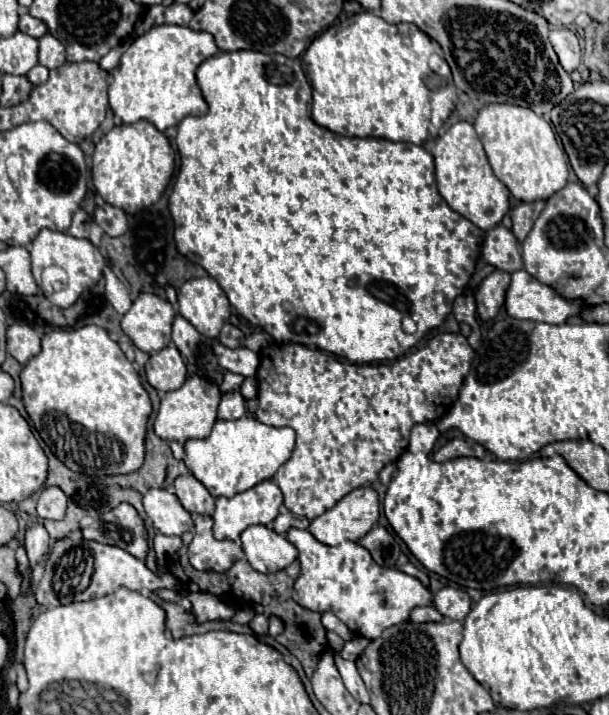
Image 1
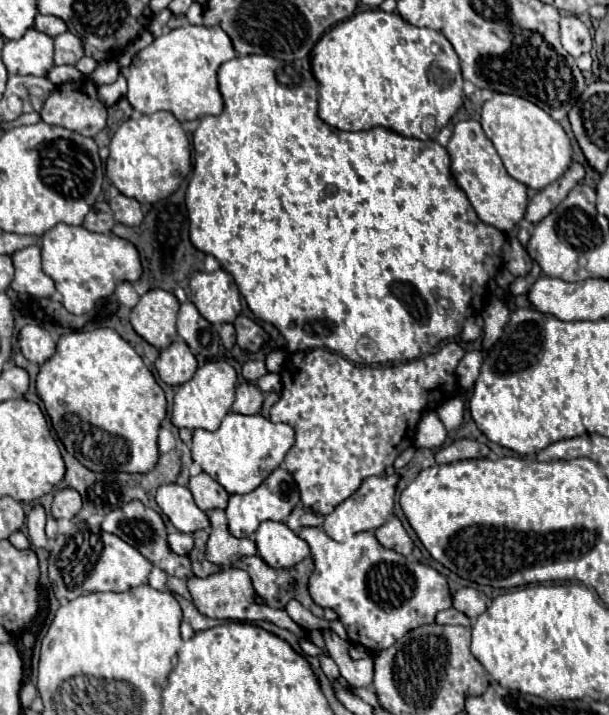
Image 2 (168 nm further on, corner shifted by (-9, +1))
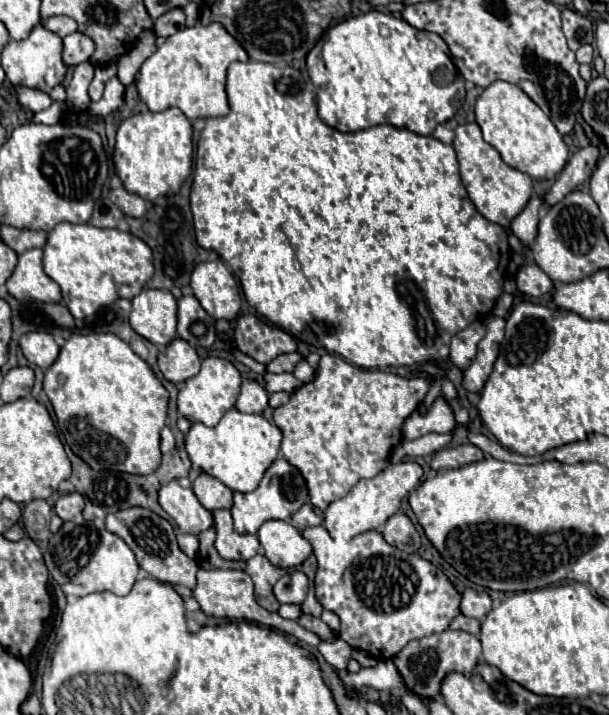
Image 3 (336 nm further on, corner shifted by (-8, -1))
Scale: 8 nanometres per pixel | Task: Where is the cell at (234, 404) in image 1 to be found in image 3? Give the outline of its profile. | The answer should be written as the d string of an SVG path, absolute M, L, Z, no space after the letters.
M252 379L242 381L242 391L236 401L236 409L240 413L262 413L266 409L266 405L268 405L266 389Z

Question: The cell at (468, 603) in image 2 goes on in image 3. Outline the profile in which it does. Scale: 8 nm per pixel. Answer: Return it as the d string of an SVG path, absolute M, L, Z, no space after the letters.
M466 589L462 593L462 603L460 603L460 611L466 617L474 617L474 619L484 619L486 613L492 609L492 601L488 597L488 593L478 593L474 589Z

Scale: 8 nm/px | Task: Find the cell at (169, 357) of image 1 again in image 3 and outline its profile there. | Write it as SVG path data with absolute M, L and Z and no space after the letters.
M176 337L158 355L158 367L170 383L182 383L200 371L200 359L186 341Z

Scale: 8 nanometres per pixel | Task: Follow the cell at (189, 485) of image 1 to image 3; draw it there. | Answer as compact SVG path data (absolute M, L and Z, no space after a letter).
M200 473L192 485L192 491L208 511L232 507L232 493L234 491L228 489L224 483L220 483L216 477Z

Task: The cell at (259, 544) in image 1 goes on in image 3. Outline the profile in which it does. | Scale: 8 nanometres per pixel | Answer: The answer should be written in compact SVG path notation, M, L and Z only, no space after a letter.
M266 521L258 531L264 557L282 569L294 569L312 553L312 545L286 521Z

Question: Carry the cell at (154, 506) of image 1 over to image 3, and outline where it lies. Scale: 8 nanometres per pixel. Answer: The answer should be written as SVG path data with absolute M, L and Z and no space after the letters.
M170 481L160 487L158 503L184 533L198 535L214 525L212 513L200 505L192 489L180 487L178 481Z

